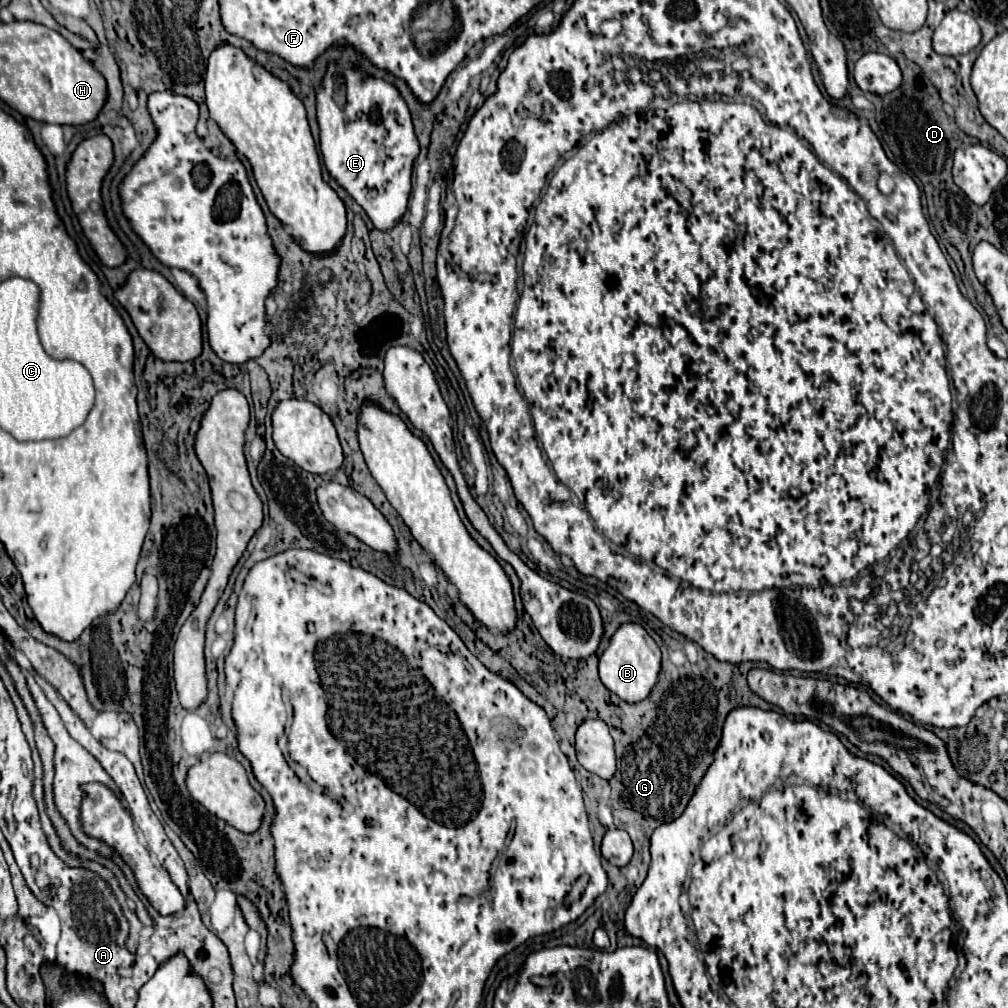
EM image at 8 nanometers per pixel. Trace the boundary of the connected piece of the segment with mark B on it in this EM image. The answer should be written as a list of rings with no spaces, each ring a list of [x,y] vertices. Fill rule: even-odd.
[[[623,624],[611,638],[609,648],[603,652],[599,660],[599,676],[605,688],[617,694],[621,700],[629,704],[637,704],[649,696],[653,684],[657,682],[661,670],[661,650],[657,642],[643,630],[639,624]]]

